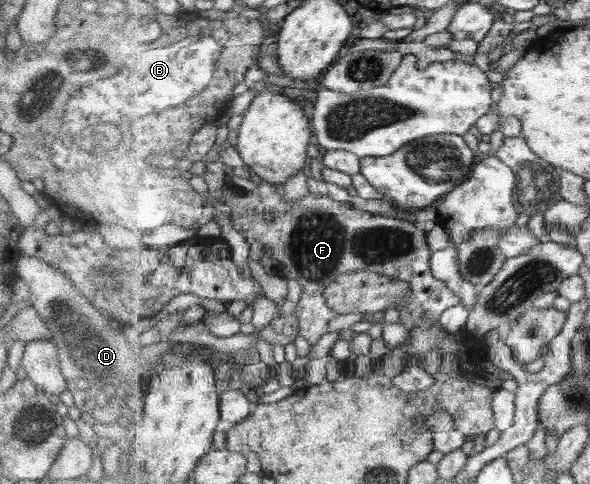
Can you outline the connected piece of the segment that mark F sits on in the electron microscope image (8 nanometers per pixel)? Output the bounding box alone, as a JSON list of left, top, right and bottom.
[202,140,460,344]

